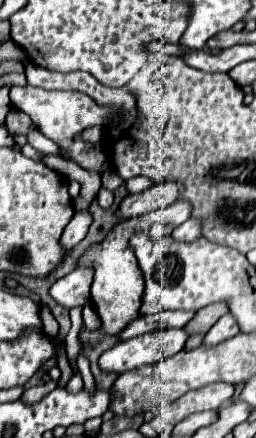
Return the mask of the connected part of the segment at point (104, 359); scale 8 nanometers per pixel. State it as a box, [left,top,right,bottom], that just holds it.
[99,330,187,372]

